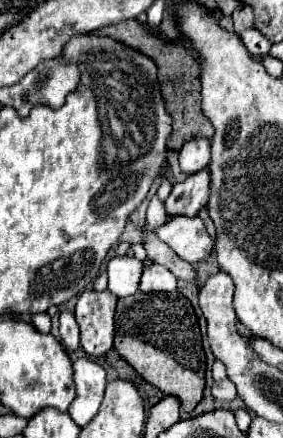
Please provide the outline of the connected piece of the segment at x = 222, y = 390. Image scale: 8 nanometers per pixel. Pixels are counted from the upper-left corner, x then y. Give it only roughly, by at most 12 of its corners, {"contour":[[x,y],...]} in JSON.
{"contour":[[230,379],[214,383],[212,395],[226,403],[236,399]]}

